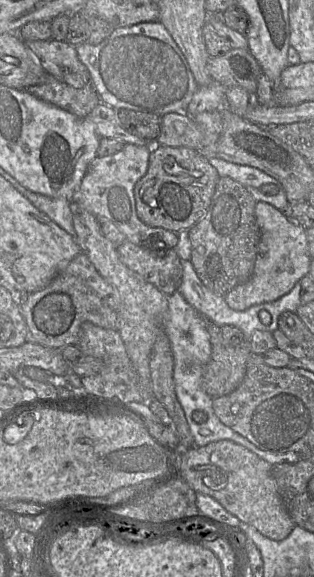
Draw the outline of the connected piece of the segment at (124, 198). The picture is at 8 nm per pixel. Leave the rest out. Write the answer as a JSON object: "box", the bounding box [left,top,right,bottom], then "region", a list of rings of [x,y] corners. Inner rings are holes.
{"box":[73,144,178,254],"region":[[[125,144],[120,151],[113,155],[94,158],[73,198],[87,211],[95,215],[98,221],[99,218],[105,218],[113,222],[125,235],[126,241],[145,245],[139,239],[139,233],[150,233],[155,239],[154,243],[163,250],[155,250],[151,246],[147,247],[158,254],[163,254],[166,249],[173,249],[177,245],[178,234],[161,227],[151,227],[144,224],[136,213],[134,198],[134,186],[147,172],[151,150],[152,148],[148,146]]]}

